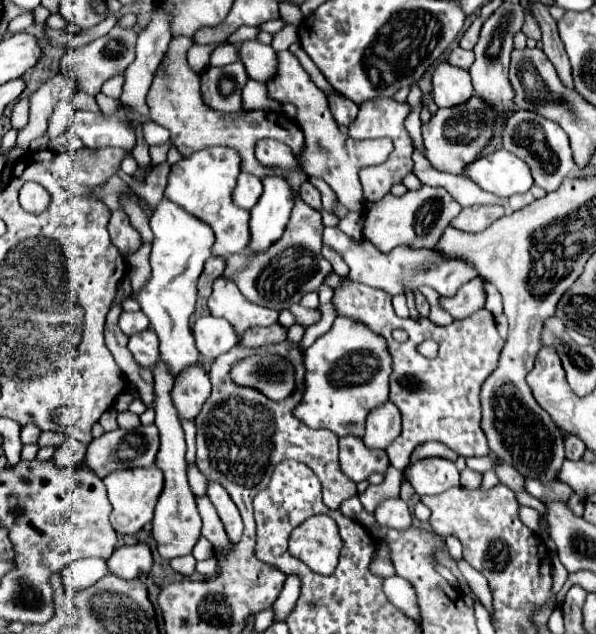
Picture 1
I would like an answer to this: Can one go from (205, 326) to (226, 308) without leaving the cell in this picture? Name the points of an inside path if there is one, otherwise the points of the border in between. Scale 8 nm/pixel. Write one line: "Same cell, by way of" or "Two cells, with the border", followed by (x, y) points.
Two cells, with the border (207, 313), (212, 314), (214, 317), (226, 319), (234, 328), (237, 340), (240, 342)

